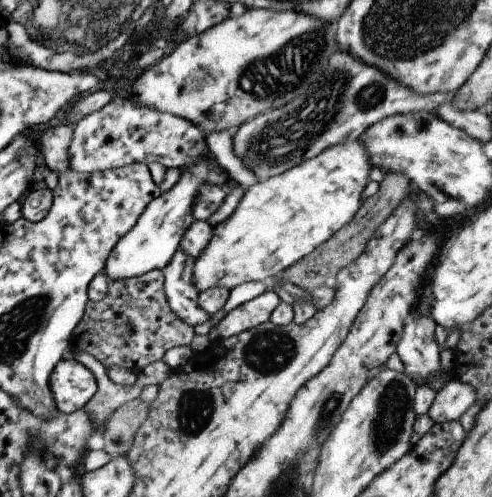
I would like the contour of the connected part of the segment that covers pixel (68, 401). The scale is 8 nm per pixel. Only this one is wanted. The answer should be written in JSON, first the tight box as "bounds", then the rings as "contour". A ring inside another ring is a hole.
{"bounds":[49,358,97,414],"contour":[[[73,358],[61,359],[49,379],[53,402],[61,414],[81,410],[97,387],[92,372]]]}

